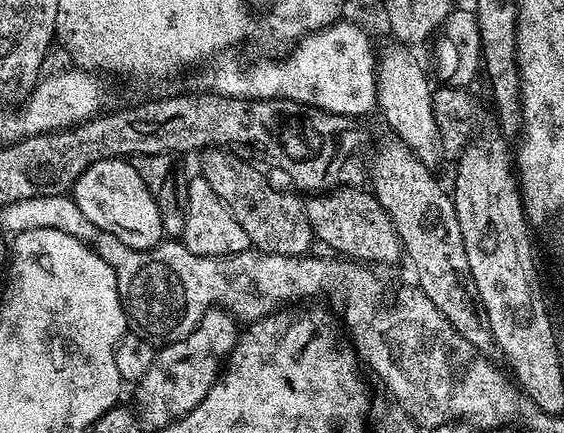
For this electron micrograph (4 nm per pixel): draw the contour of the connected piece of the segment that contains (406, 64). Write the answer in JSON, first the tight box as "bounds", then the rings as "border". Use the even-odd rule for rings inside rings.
{"bounds":[376,45,439,165],"border":[[[392,45],[393,47],[389,47],[385,52],[381,51],[379,58],[376,60],[376,76],[377,76],[377,98],[376,98],[376,106],[381,109],[381,115],[385,118],[385,123],[390,127],[391,130],[394,131],[396,138],[400,140],[400,142],[404,143],[406,147],[409,147],[413,150],[415,154],[417,154],[420,159],[422,159],[425,163],[433,165],[436,164],[435,161],[437,159],[437,155],[439,156],[439,140],[437,137],[437,126],[435,125],[435,113],[433,112],[433,91],[431,90],[431,86],[429,87],[429,79],[430,76],[427,74],[425,76],[425,71],[421,68],[421,63],[416,59],[415,56],[412,55],[410,48],[405,45]]]}

